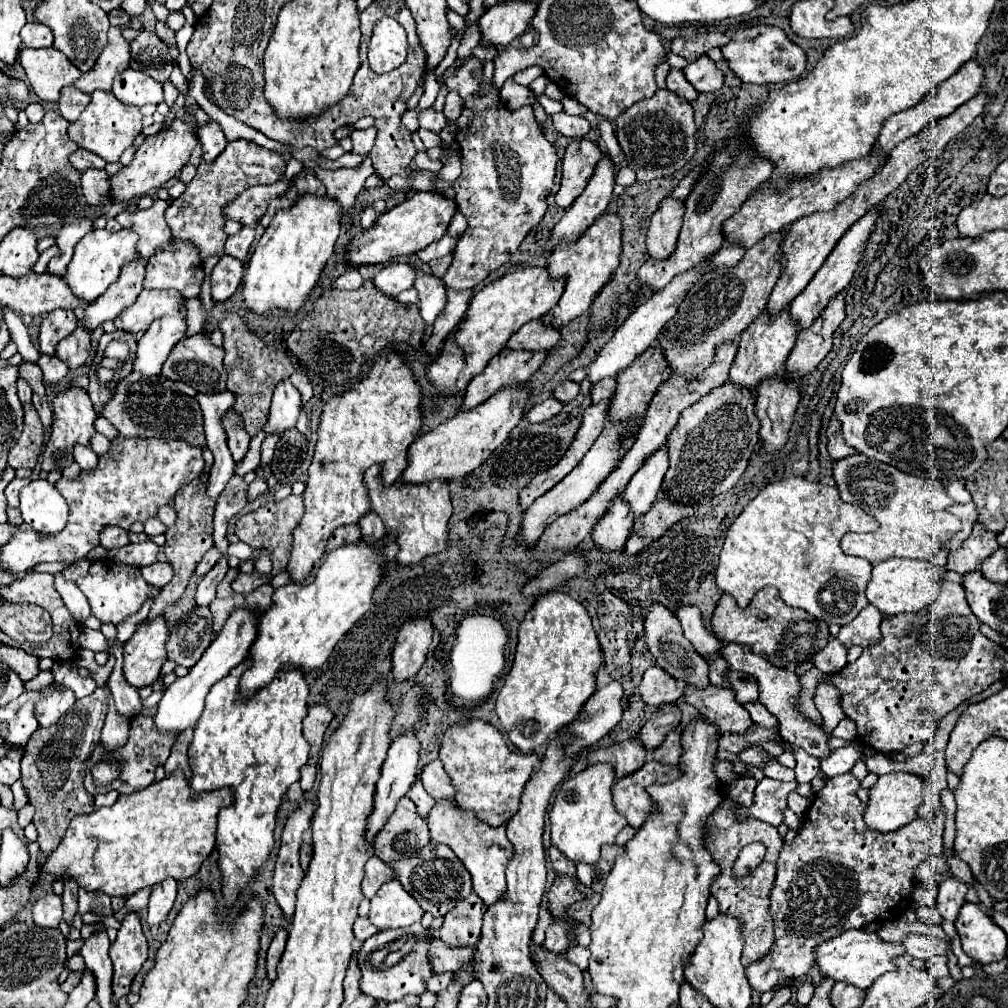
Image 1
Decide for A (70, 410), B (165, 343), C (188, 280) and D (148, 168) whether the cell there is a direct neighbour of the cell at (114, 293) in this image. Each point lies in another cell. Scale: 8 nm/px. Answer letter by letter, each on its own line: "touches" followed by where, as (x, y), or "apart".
A: apart
B: apart
C: touches (144, 275)
D: apart

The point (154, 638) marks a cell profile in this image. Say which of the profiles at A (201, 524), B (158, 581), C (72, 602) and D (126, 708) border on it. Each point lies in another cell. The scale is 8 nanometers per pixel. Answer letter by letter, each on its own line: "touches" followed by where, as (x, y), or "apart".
A: touches (154, 619)
B: apart
C: apart
D: touches (129, 684)

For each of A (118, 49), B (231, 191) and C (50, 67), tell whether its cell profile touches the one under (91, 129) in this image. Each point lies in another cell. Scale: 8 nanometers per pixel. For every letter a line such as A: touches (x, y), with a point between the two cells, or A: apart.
A: touches (102, 90)
B: apart
C: apart

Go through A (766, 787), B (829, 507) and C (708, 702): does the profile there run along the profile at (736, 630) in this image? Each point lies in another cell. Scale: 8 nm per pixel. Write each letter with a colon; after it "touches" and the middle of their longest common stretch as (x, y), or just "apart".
A: apart
B: touches (780, 598)
C: apart

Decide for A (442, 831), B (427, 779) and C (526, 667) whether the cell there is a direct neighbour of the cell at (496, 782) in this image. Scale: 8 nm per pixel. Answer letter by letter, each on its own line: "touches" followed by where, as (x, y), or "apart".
A: touches (477, 816)
B: touches (449, 778)
C: touches (515, 748)

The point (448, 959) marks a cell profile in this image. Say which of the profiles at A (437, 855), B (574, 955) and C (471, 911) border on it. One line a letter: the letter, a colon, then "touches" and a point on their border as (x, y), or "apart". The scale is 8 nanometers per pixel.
A: apart
B: apart
C: touches (450, 943)

